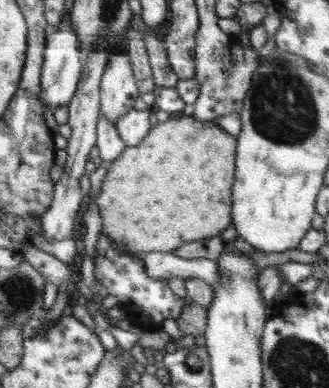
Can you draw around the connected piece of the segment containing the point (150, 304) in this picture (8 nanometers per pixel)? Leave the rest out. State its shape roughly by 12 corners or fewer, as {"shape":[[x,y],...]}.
{"shape":[[102,234],[95,280],[129,320],[156,331],[184,298],[152,280],[142,256],[118,253]]}

